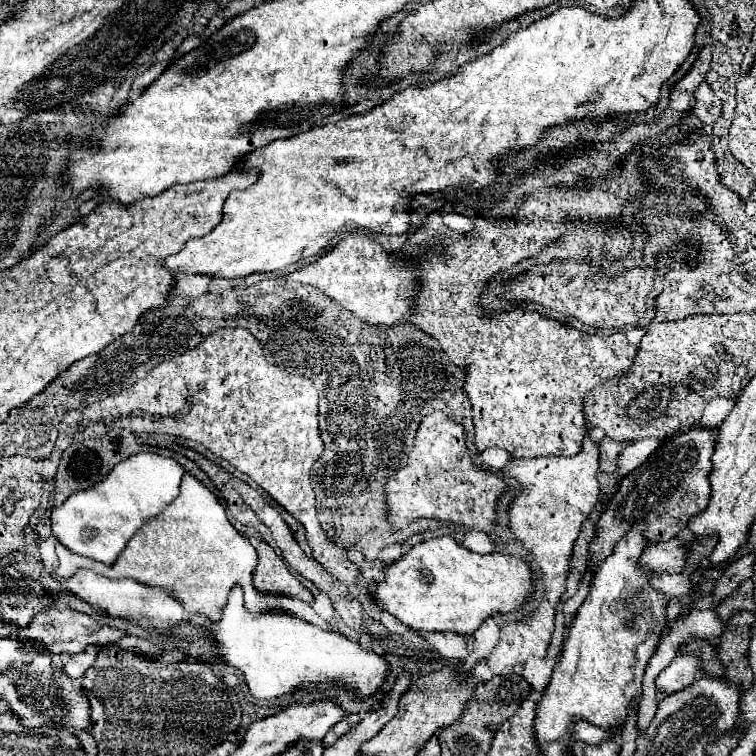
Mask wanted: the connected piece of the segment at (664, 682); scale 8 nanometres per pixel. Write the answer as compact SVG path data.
M681 655L681 657L675 657L671 665L659 673L659 677L655 679L655 689L663 691L665 695L671 695L691 685L699 675L701 675L699 657Z

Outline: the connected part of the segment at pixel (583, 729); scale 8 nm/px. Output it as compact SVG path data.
M579 721L575 725L575 733L573 733L573 739L581 739L581 741L585 741L589 745L597 745L601 739L607 739L607 737L609 737L609 733L605 729L597 727L597 725L593 727L587 721Z

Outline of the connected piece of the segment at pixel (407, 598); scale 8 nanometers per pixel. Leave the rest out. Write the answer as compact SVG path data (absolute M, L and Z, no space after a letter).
M441 537L415 545L403 559L391 563L385 569L385 581L377 585L377 601L413 631L453 631L461 635L473 635L473 631L479 629L487 617L493 617L495 613L517 611L523 603L531 601L533 591L533 573L527 561L503 553L479 555L457 545L451 537Z

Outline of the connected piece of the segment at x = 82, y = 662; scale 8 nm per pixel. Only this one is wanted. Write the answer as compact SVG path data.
M89 647L87 651L73 655L73 657L69 659L69 663L65 665L65 673L67 673L69 677L83 677L83 673L93 665L95 657L97 657L97 649L95 649L95 647Z

